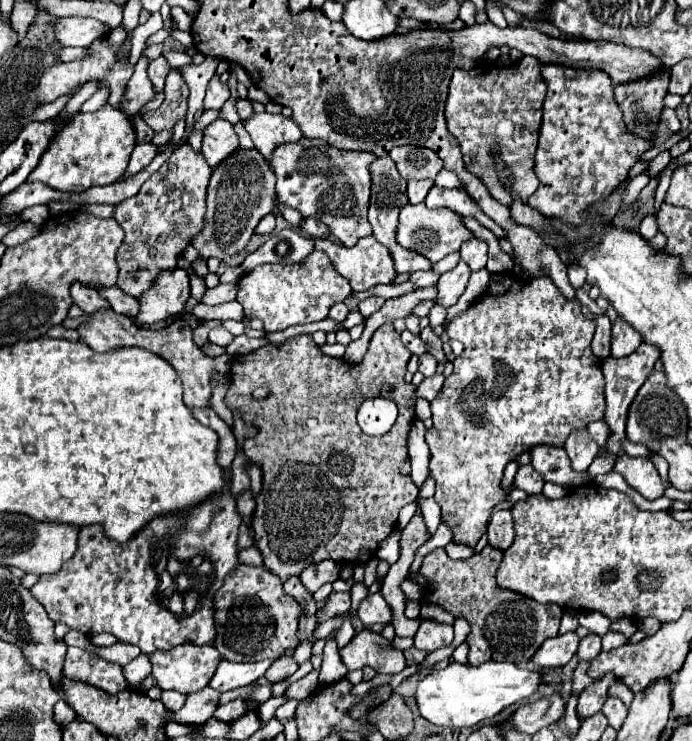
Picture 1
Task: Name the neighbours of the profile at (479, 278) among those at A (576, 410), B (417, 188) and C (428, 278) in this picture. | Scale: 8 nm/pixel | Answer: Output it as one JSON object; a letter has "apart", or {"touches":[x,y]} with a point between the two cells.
{"A":{"touches":[473,302]},"B":"apart","C":"apart"}

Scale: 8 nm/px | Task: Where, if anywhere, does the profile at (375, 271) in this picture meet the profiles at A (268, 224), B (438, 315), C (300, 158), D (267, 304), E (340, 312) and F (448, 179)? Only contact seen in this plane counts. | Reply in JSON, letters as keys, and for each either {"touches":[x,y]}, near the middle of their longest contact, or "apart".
{"A":"apart","B":"apart","C":{"touches":[347,246]},"D":{"touches":[335,268]},"E":"apart","F":"apart"}

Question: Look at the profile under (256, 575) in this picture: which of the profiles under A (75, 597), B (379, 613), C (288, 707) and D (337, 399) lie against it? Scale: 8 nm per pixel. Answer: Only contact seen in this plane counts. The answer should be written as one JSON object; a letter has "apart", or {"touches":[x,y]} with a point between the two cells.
{"A":{"touches":[214,605]},"B":"apart","C":"apart","D":{"touches":[273,573]}}

